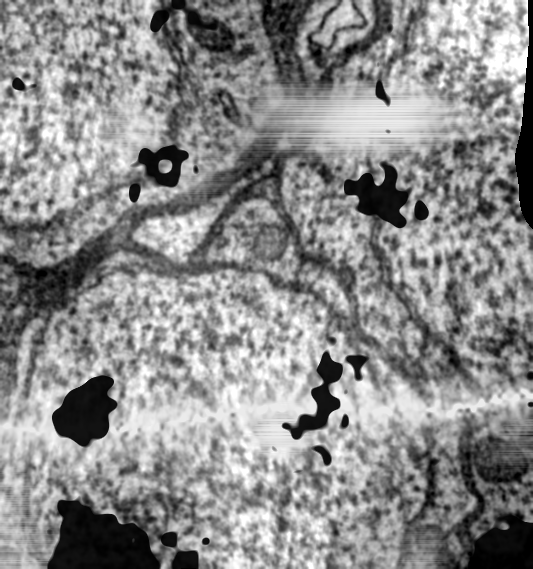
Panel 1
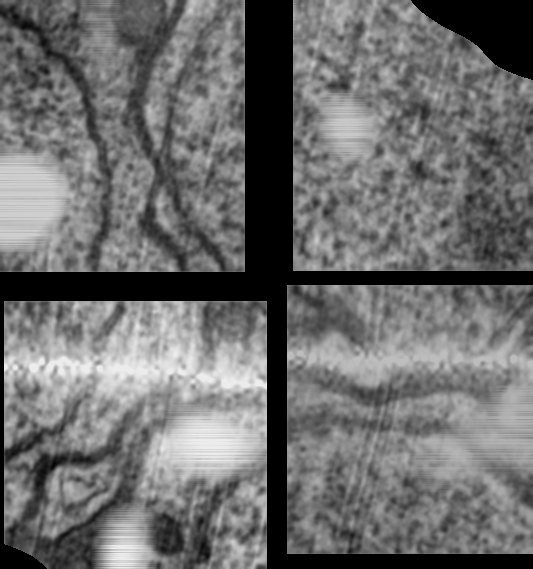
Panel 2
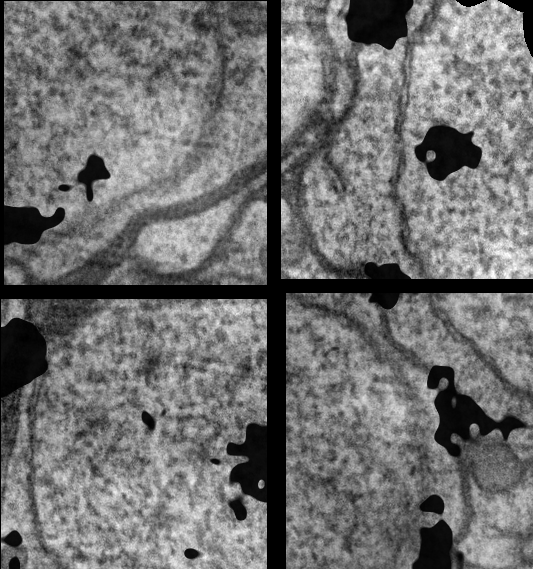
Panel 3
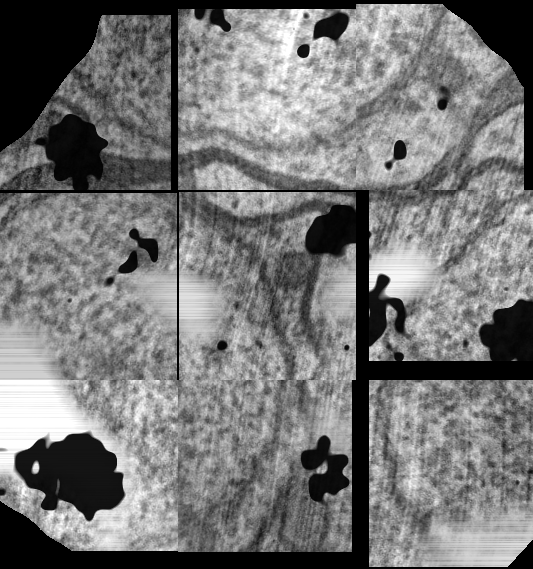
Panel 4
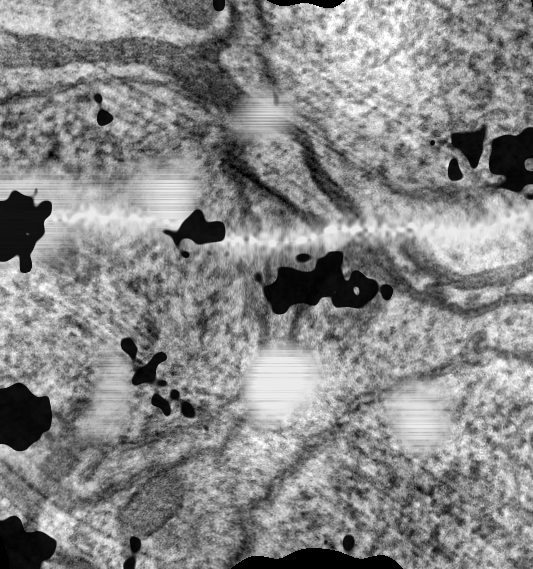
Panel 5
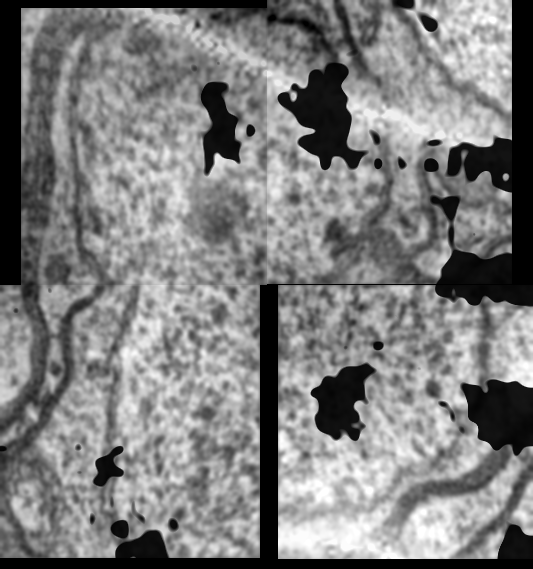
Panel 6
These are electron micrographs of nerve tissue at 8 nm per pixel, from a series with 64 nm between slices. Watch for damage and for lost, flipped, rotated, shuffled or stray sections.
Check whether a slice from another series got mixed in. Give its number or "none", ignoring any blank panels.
none

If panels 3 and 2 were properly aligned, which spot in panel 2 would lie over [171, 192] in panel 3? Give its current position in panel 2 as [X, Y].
[337, 402]

